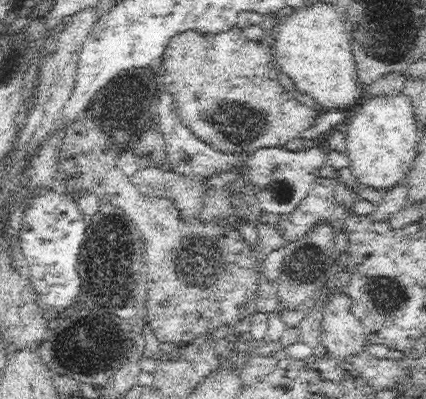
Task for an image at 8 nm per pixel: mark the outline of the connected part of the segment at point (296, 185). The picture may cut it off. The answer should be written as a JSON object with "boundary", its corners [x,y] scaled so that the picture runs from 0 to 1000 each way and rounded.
{"boundary":[[[758,361],[730,373],[702,371],[700,376],[636,368],[608,373],[582,391],[582,424],[577,441],[613,479],[613,516],[617,526],[650,536],[655,551],[669,551],[690,539],[704,511],[721,499],[730,469],[754,444],[754,421],[765,411],[772,373]]]}

